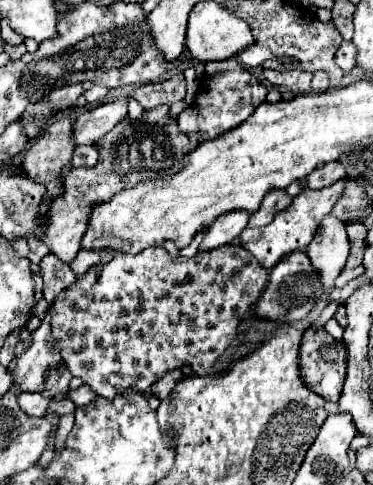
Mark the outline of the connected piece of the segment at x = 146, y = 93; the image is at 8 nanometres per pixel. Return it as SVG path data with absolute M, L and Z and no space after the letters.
M174 74L160 82L150 82L134 90L132 98L138 100L146 110L152 110L162 104L174 104L184 100L186 96L186 80L182 74Z

